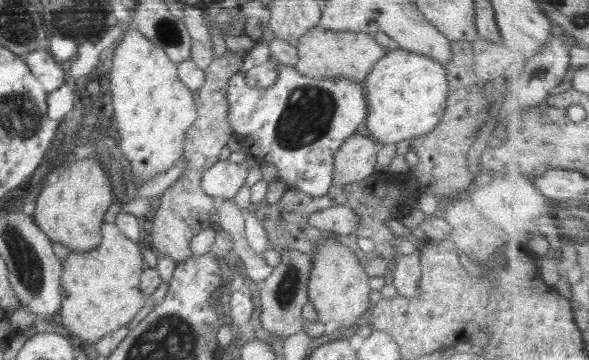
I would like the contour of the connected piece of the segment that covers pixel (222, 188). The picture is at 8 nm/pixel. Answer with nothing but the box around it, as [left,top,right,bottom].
[203,160,248,201]

